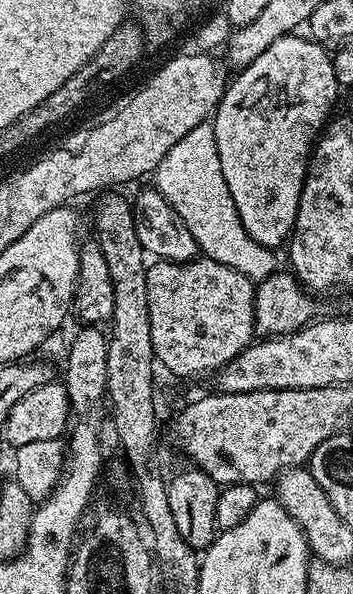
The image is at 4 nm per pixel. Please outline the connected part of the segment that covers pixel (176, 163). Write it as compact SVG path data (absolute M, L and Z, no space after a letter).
M211 125L195 126L158 164L154 172L154 188L172 205L174 212L184 222L184 229L194 236L200 246L200 254L214 260L234 272L242 272L253 284L277 273L277 251L258 244L251 238L238 216L234 196L226 188L226 176L222 176L222 160L218 160L218 148Z

